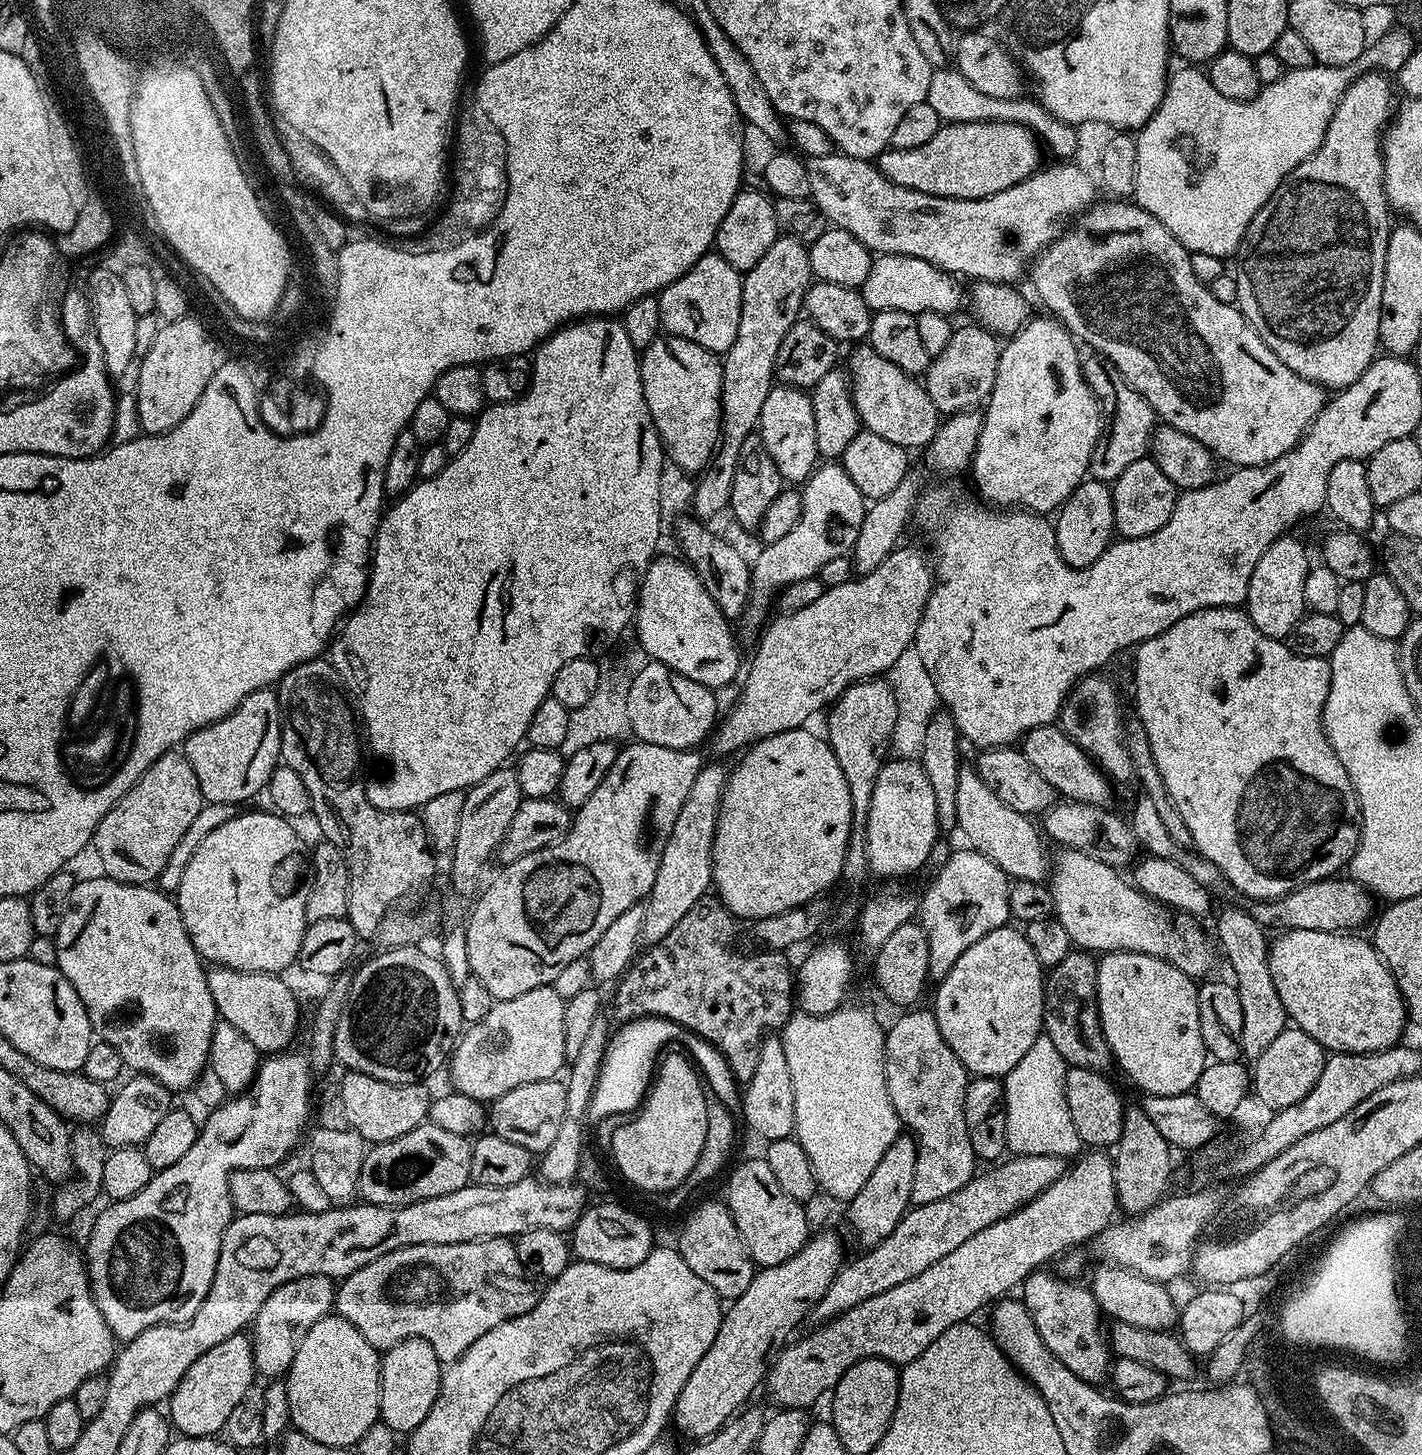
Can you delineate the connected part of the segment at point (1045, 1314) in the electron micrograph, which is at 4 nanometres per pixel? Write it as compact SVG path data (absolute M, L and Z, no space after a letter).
M1037 1270L1024 1281L1022 1285L1022 1299L1024 1305L1030 1310L1030 1314L1034 1318L1034 1326L1038 1326L1038 1334L1042 1334L1042 1342L1046 1342L1046 1346L1050 1346L1050 1350L1057 1356L1057 1358L1064 1363L1070 1370L1074 1370L1074 1374L1078 1374L1078 1378L1082 1378L1087 1384L1099 1385L1100 1379L1107 1377L1110 1372L1110 1359L1108 1360L1108 1348L1110 1352L1110 1344L1104 1341L1104 1336L1100 1333L1100 1320L1102 1321L1102 1313L1100 1307L1096 1305L1096 1299L1092 1293L1091 1287L1080 1284L1071 1284L1068 1280L1063 1280L1060 1276L1055 1276L1054 1273L1048 1272L1049 1270Z

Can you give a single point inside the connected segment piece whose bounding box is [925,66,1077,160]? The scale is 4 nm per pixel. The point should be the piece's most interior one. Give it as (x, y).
(955, 100)

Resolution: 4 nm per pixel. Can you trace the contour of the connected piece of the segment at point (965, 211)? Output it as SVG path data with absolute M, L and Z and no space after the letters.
M833 154L807 158L806 163L812 187L811 199L826 216L829 225L854 234L854 238L858 238L858 242L862 242L869 252L922 258L957 277L972 276L973 281L989 280L995 284L1015 285L1020 282L1016 280L1023 276L1025 279L1033 261L1065 231L1067 224L1064 223L1077 214L1087 212L1097 199L1097 181L1073 162L1052 162L1054 164L1049 168L1041 167L1022 182L977 200L931 196L913 188L898 186L885 178L875 163L853 156Z

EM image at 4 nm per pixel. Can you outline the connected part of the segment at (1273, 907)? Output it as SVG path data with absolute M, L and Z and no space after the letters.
M1329 878L1312 882L1302 888L1276 900L1258 900L1251 905L1250 913L1253 918L1269 929L1277 930L1298 929L1337 932L1341 930L1356 930L1359 924L1364 924L1373 919L1373 897L1367 888L1357 884L1351 878Z

